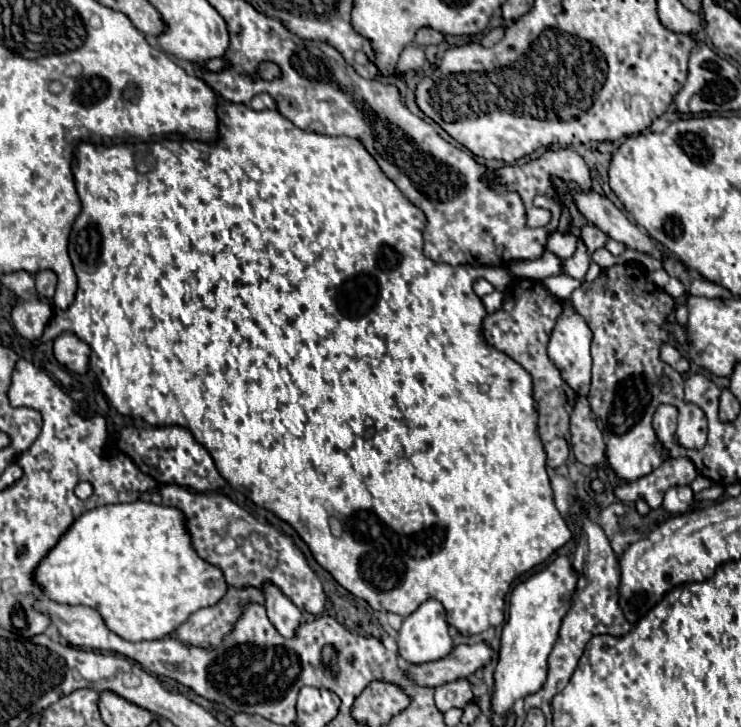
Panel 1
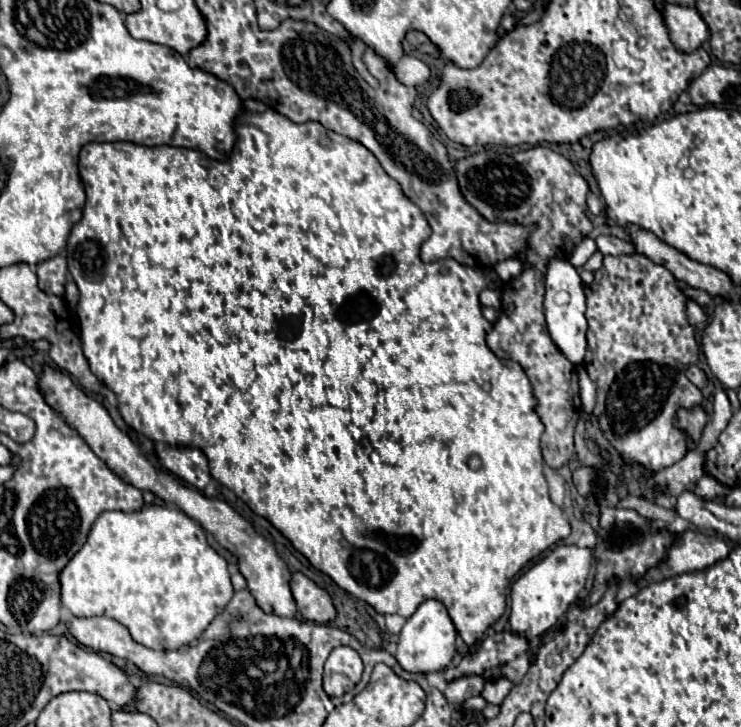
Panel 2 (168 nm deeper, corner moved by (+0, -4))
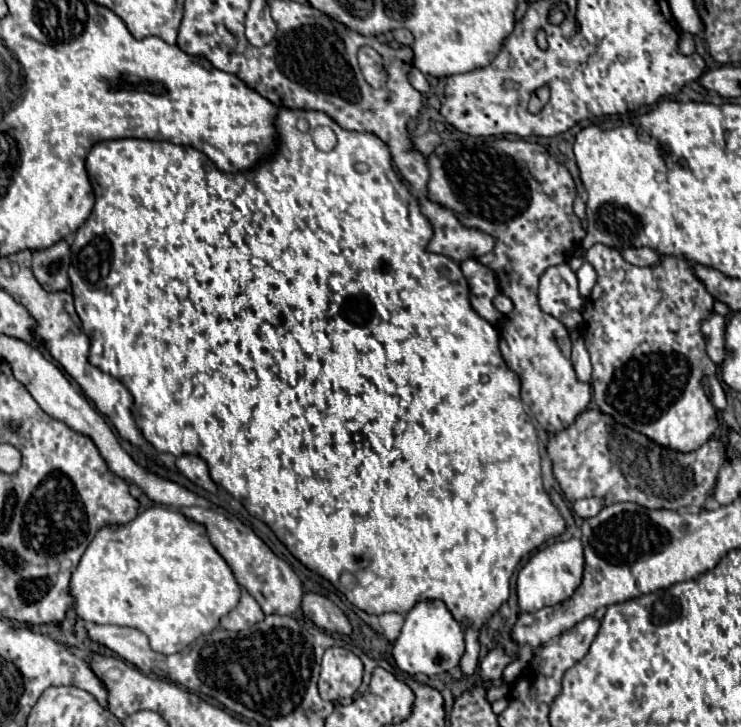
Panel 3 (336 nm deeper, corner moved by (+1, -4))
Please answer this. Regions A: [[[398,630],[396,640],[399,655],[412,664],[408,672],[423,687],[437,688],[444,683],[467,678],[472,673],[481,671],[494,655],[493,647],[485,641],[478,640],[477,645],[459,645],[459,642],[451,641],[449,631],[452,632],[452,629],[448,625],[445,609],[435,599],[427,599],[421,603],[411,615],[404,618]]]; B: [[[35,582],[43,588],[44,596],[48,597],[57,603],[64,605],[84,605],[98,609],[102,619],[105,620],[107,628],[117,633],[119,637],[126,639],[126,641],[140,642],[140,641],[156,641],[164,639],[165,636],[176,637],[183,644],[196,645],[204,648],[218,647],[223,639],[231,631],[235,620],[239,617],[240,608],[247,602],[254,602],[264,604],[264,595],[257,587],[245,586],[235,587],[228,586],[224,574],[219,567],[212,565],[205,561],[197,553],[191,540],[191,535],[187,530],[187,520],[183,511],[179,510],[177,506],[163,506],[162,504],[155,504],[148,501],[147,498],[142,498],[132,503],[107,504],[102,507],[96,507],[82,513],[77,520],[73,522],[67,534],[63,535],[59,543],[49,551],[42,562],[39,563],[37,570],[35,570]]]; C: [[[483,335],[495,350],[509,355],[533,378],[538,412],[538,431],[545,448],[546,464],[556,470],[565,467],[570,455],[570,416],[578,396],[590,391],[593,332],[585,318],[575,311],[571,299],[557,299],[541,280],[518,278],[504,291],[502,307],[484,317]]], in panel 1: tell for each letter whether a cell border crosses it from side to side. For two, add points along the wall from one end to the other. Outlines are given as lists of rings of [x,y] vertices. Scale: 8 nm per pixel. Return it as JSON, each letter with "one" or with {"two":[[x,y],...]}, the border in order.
{"A":{"two":[[455,642],[451,650],[443,658],[412,665]]},"B":{"two":[[229,587],[215,604],[199,608],[170,634]]},"C":{"two":[[562,301],[562,308],[550,331],[546,351],[562,378],[578,395]]}}

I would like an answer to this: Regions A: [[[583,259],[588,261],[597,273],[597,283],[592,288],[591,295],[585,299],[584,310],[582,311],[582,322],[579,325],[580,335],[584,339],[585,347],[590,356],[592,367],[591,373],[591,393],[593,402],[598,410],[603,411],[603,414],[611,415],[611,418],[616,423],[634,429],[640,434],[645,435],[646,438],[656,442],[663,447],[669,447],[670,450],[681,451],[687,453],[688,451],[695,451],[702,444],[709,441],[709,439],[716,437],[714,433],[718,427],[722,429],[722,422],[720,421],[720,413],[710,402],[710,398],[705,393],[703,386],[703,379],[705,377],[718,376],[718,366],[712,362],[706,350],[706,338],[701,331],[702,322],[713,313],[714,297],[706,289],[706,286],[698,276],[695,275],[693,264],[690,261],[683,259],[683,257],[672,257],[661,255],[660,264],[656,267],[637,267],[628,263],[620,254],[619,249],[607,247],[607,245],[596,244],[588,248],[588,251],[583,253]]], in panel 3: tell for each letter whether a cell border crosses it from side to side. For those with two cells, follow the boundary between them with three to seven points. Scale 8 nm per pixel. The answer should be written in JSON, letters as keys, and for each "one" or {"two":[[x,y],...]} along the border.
{"A":"one"}

